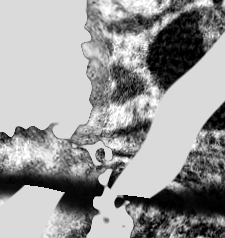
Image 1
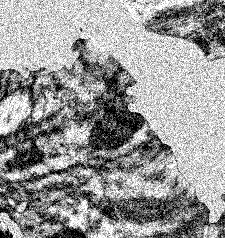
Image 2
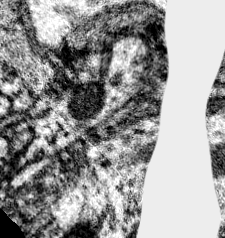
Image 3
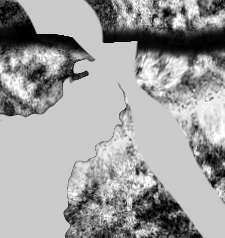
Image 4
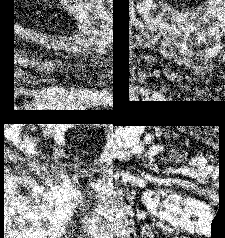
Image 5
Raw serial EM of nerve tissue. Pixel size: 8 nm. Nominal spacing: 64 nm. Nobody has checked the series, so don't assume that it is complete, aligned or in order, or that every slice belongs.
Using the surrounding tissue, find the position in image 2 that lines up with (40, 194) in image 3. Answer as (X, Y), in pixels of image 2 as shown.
(35, 204)

